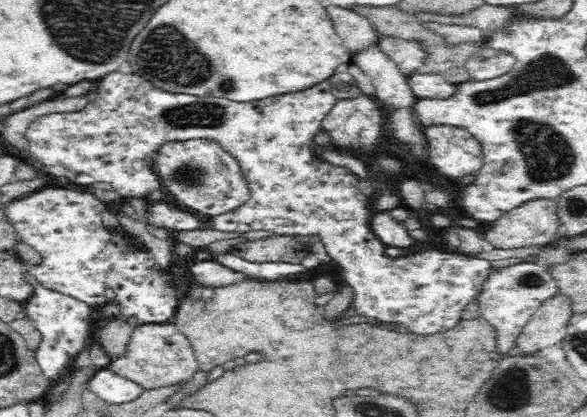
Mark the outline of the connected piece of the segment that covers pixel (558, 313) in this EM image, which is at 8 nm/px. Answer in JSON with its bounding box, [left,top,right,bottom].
[512,295,571,355]

